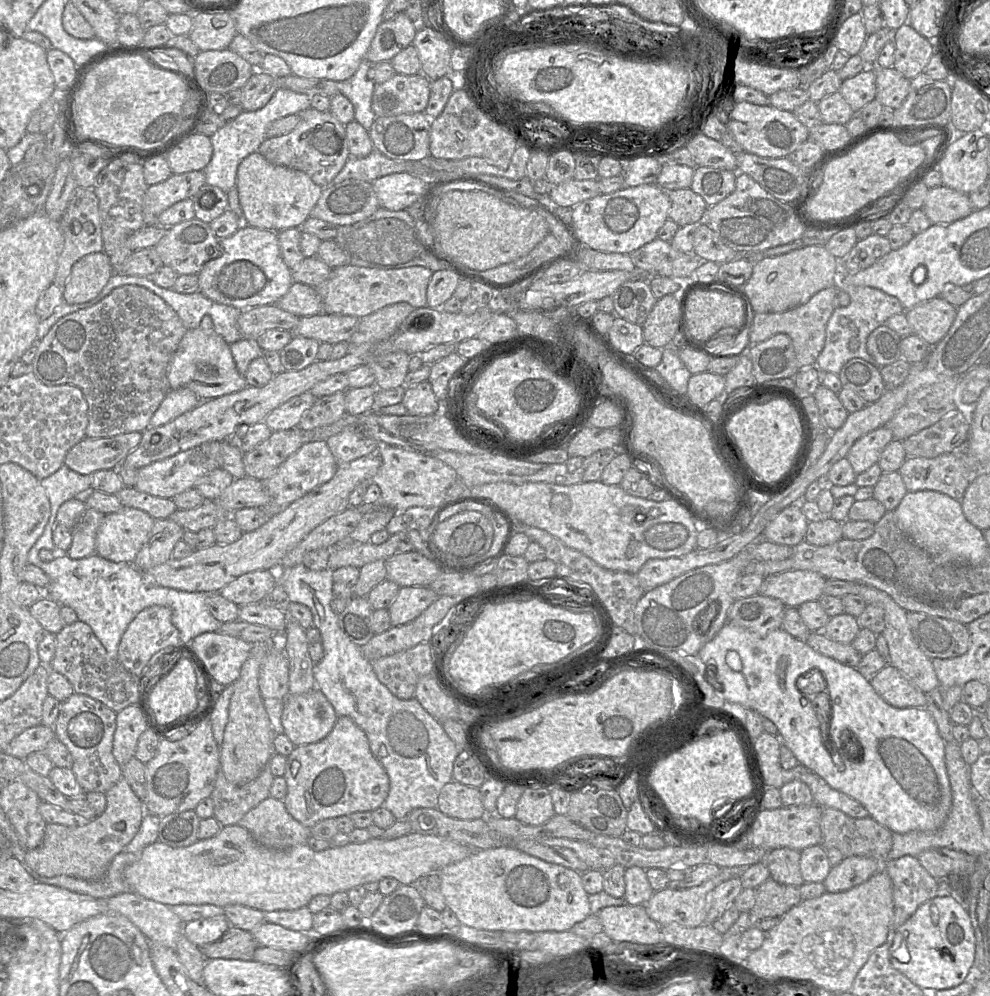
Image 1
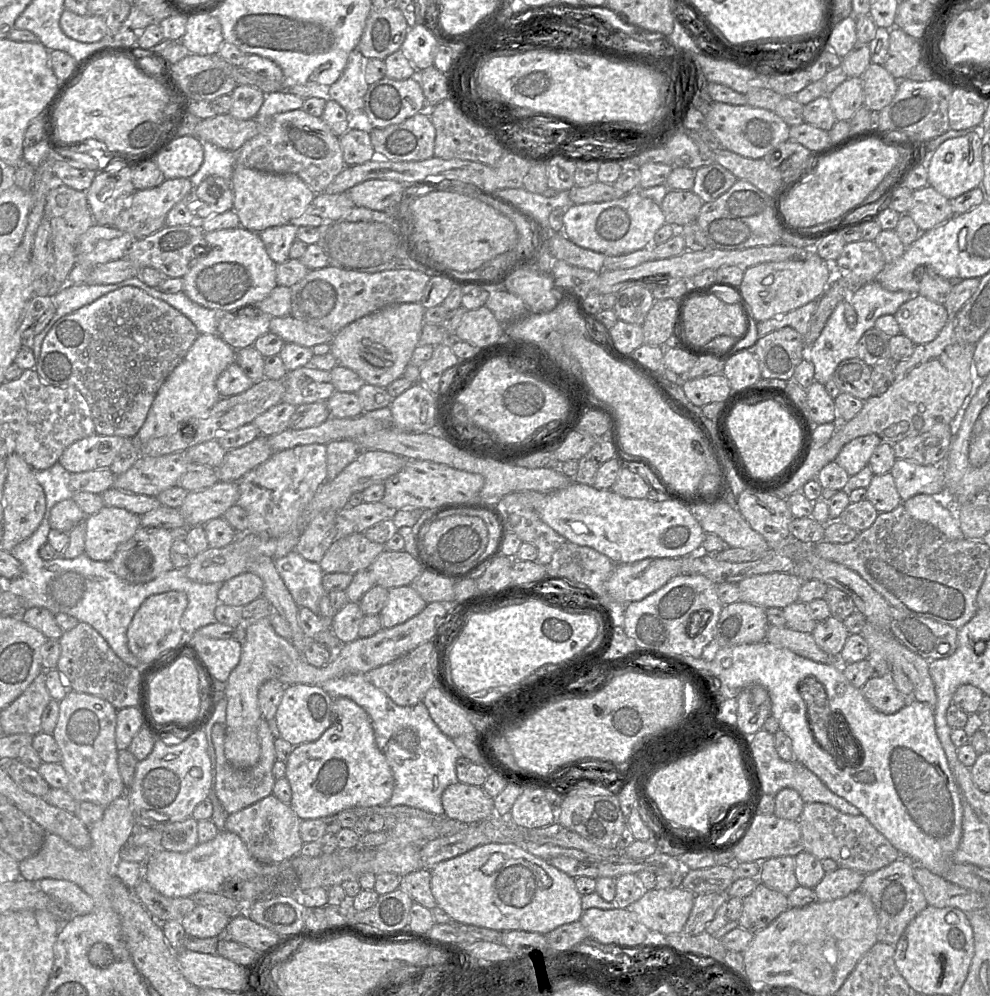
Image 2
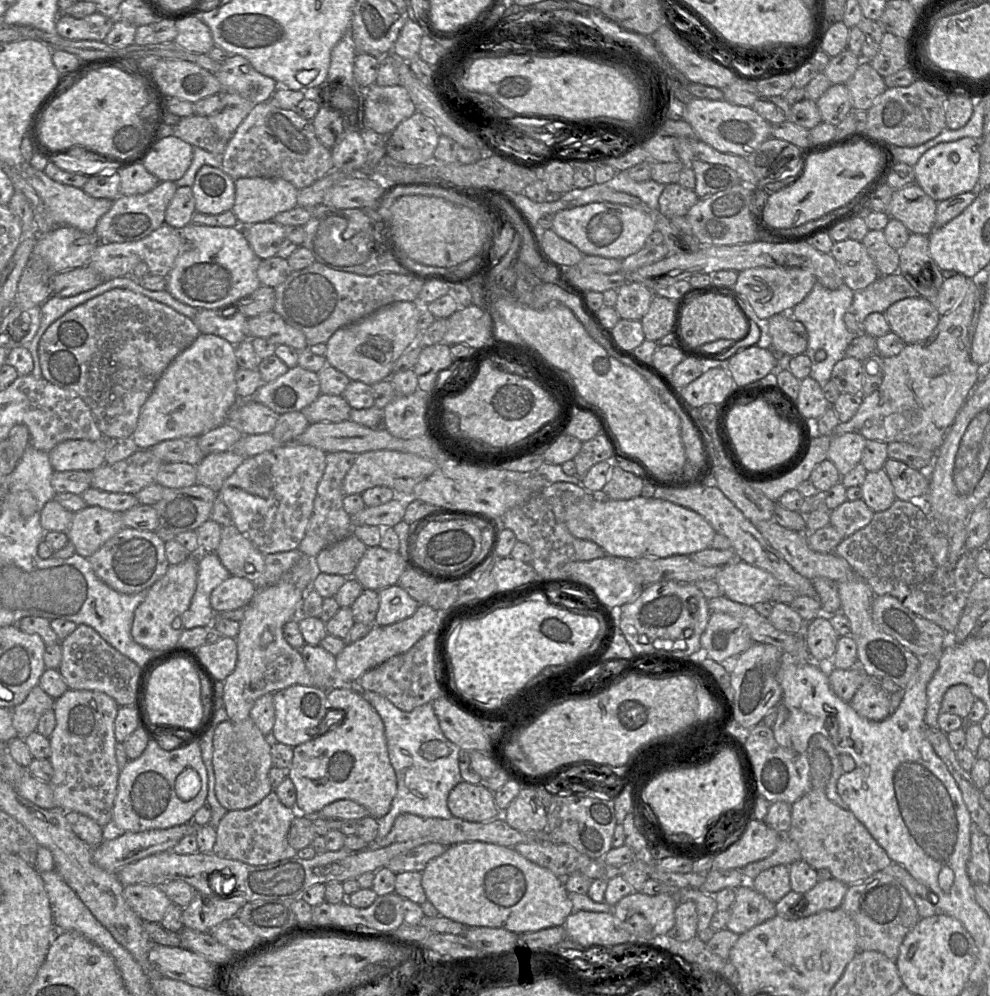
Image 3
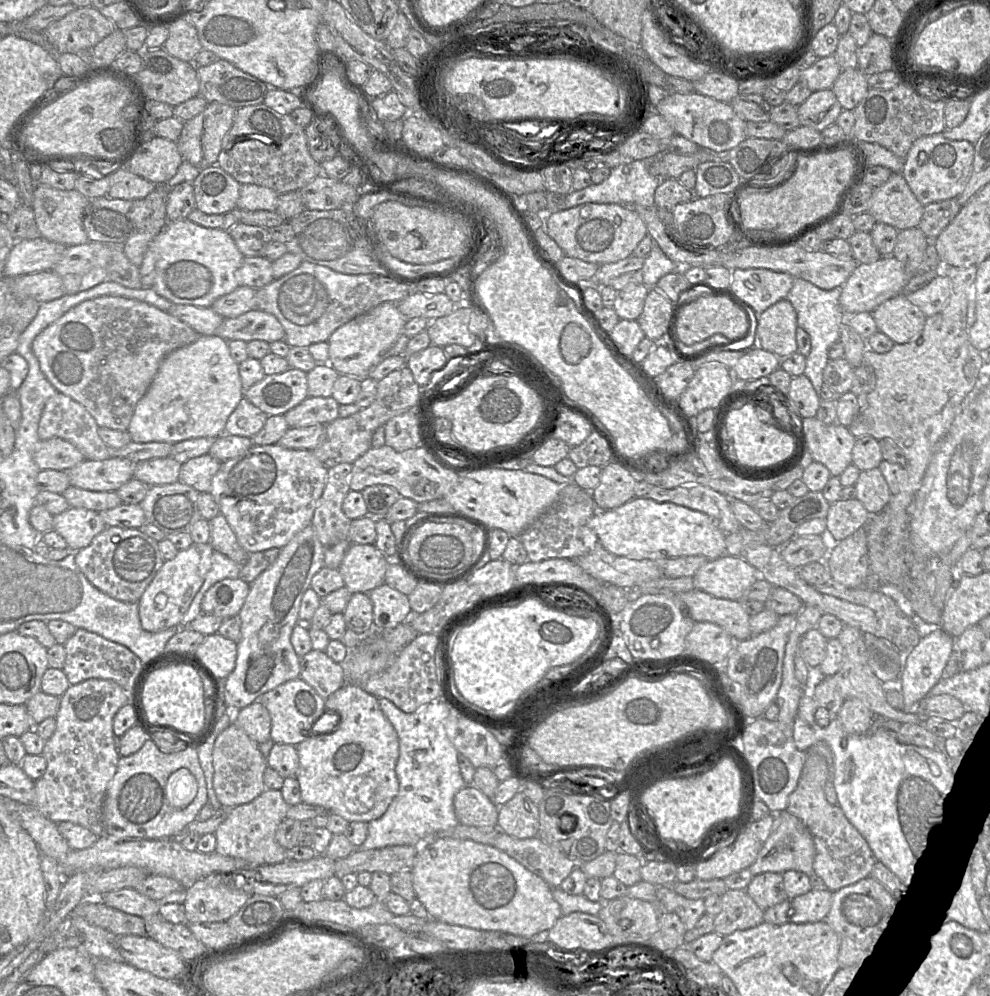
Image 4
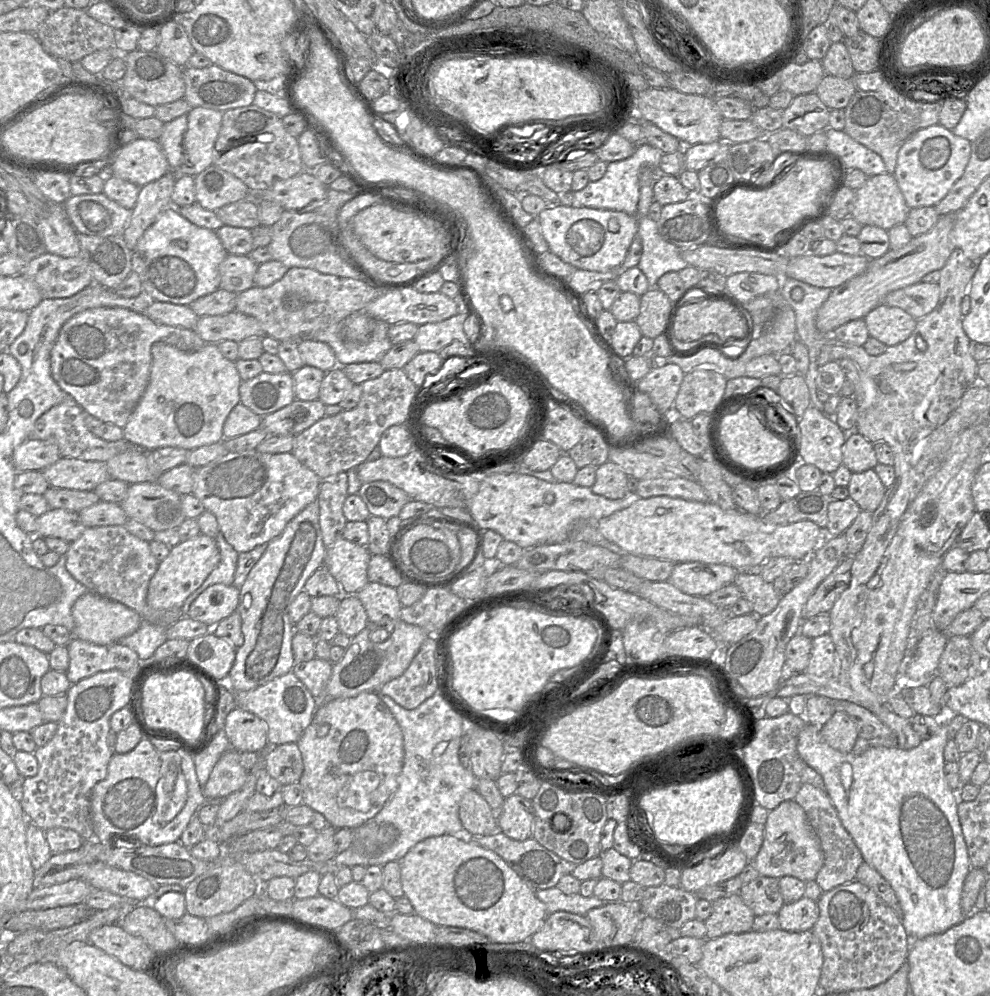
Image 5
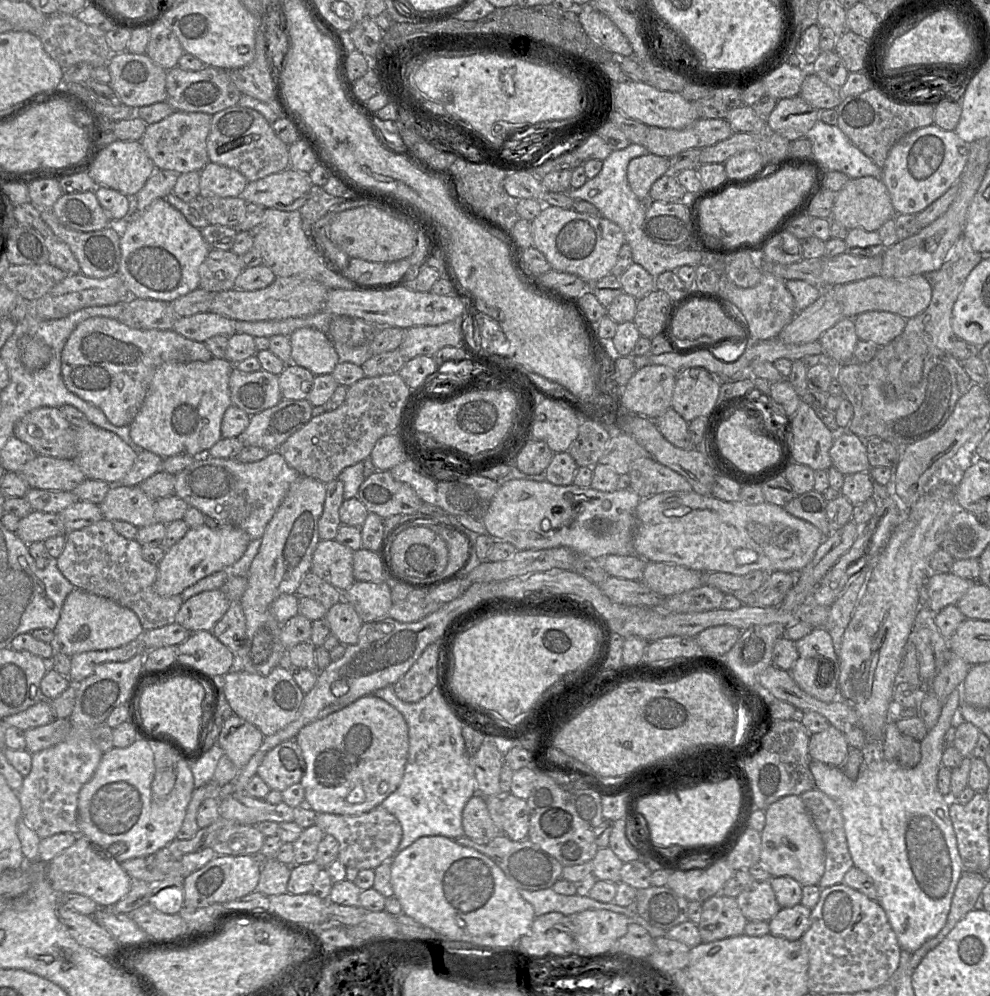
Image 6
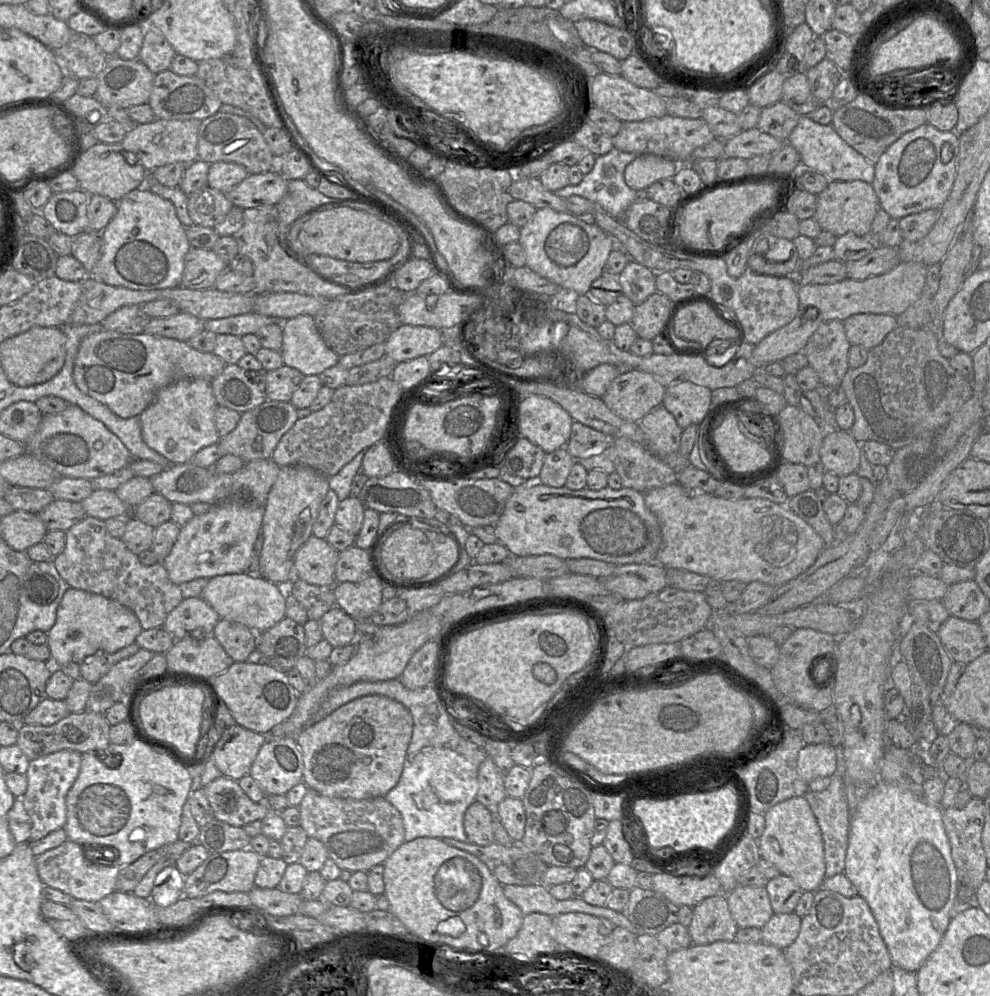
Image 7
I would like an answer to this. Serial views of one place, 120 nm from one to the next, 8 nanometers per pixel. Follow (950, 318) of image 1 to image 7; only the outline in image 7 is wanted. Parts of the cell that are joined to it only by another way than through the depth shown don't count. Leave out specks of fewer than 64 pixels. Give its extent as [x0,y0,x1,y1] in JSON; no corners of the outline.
[843,313,898,350]

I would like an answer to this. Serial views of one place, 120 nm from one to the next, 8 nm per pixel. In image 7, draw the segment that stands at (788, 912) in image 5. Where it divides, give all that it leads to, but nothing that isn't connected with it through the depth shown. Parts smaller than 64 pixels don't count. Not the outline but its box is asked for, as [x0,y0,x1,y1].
[761,912,802,949]

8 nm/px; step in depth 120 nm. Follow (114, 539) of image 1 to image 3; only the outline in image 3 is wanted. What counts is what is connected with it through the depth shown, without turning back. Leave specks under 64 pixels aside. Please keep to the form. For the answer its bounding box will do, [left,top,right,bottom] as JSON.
[66,506,125,558]

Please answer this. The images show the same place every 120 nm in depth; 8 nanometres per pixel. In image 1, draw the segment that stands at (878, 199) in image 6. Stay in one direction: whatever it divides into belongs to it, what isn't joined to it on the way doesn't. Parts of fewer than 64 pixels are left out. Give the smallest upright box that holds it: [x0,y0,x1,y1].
[922,186,974,224]

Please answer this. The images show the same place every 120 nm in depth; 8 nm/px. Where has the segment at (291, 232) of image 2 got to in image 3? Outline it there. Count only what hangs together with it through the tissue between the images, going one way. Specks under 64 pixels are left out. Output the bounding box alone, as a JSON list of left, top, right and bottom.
[239,221,286,259]

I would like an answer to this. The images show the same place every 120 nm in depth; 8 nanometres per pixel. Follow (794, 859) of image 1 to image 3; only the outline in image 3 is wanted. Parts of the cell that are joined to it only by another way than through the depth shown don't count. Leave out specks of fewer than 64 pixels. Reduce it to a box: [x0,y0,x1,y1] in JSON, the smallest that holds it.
[749,865,792,903]

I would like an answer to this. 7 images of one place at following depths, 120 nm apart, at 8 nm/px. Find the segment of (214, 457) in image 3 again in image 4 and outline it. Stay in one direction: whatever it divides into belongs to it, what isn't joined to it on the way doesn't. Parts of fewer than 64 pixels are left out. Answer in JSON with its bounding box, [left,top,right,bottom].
[179,454,221,493]

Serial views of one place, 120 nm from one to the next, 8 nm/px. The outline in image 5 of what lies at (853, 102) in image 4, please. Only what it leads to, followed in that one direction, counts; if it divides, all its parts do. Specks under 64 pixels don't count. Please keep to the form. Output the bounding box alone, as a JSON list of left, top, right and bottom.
[815,74,856,109]

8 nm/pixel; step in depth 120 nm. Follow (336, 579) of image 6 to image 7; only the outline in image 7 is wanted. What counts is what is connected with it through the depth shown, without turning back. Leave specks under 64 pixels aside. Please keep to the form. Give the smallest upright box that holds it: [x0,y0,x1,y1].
[295,535,339,587]

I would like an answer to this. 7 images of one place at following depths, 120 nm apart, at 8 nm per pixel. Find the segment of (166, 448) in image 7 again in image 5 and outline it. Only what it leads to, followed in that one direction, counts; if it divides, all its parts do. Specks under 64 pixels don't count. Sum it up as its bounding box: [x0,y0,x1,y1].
[123,343,242,452]

